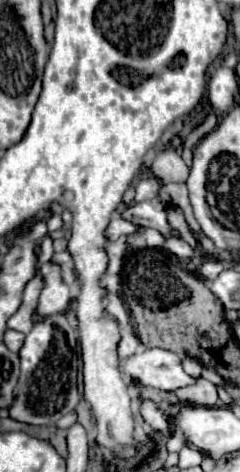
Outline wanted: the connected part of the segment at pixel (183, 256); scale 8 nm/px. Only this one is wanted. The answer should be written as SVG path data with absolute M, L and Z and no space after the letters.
M166 236L166 248L176 254L180 260L190 260L190 258L196 258L196 250L186 244L182 238L178 236Z

